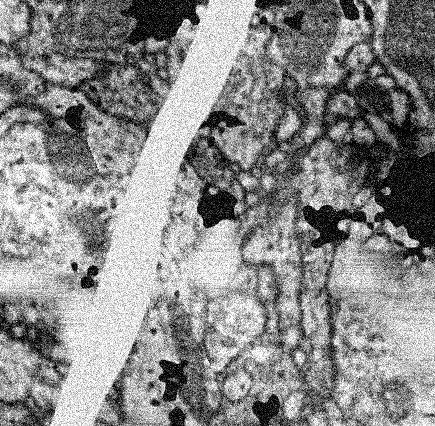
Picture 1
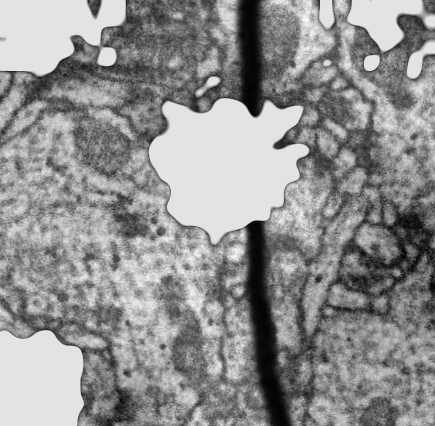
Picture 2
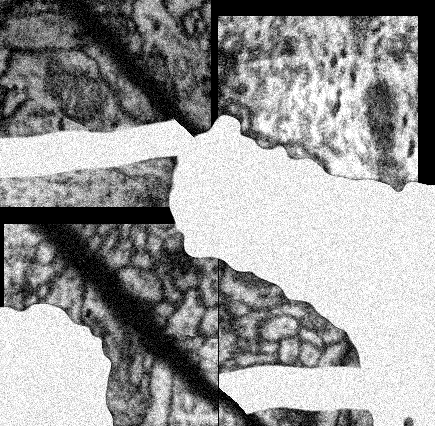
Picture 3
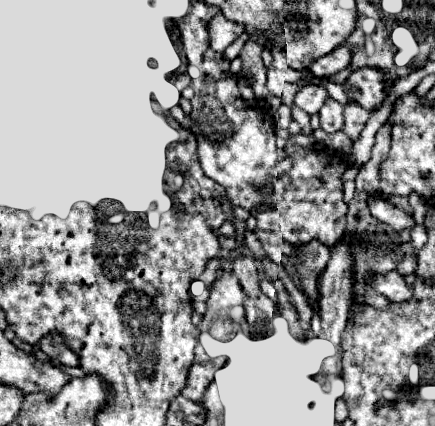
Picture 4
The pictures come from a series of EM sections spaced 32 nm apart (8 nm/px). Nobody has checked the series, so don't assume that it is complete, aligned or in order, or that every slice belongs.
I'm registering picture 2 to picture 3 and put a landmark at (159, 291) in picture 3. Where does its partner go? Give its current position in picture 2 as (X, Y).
(394, 246)

